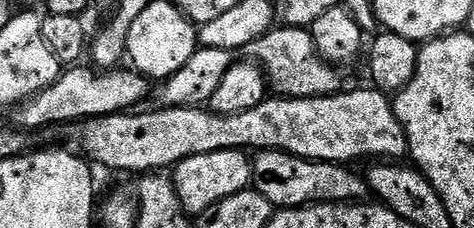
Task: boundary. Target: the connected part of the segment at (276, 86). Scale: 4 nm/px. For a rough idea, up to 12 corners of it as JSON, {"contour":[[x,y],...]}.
{"contour":[[272,27],[241,53],[280,97],[327,97],[342,72],[306,28]]}

